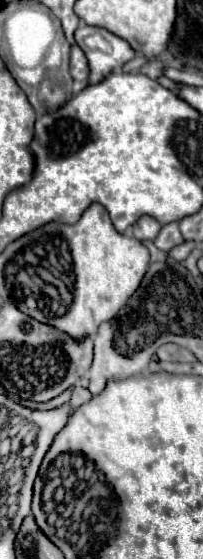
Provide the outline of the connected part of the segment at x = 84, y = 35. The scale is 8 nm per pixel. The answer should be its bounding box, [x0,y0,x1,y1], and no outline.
[75,27,135,85]

